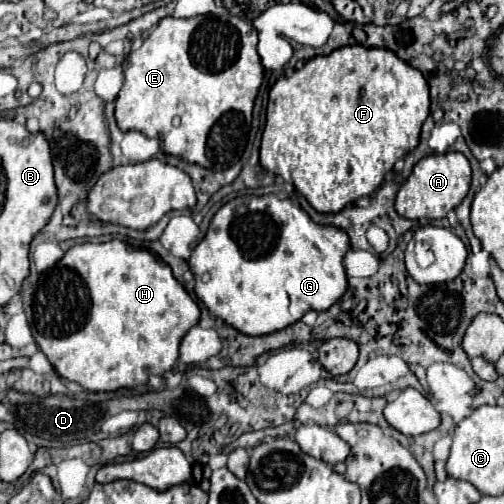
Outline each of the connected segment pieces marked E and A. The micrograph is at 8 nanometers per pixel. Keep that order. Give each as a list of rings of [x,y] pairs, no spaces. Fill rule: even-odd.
[[[231,15],[161,19],[141,49],[123,61],[125,83],[115,99],[119,129],[157,135],[167,155],[207,169],[229,169],[245,151],[253,103],[263,83],[257,41],[251,21]],[[173,117],[181,119],[179,127],[173,127]]]
[[[463,153],[429,155],[421,159],[409,179],[397,193],[397,213],[405,219],[443,219],[451,209],[455,209],[467,195],[471,185],[471,167]]]

